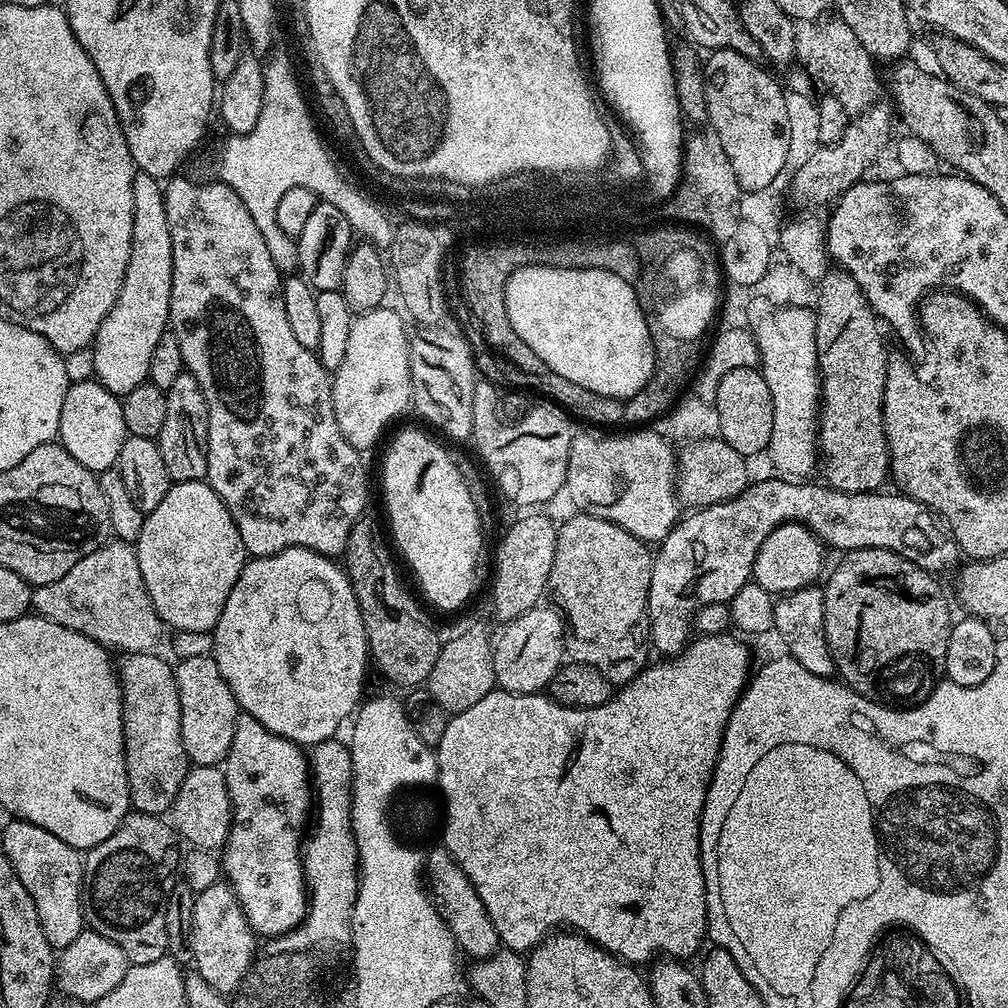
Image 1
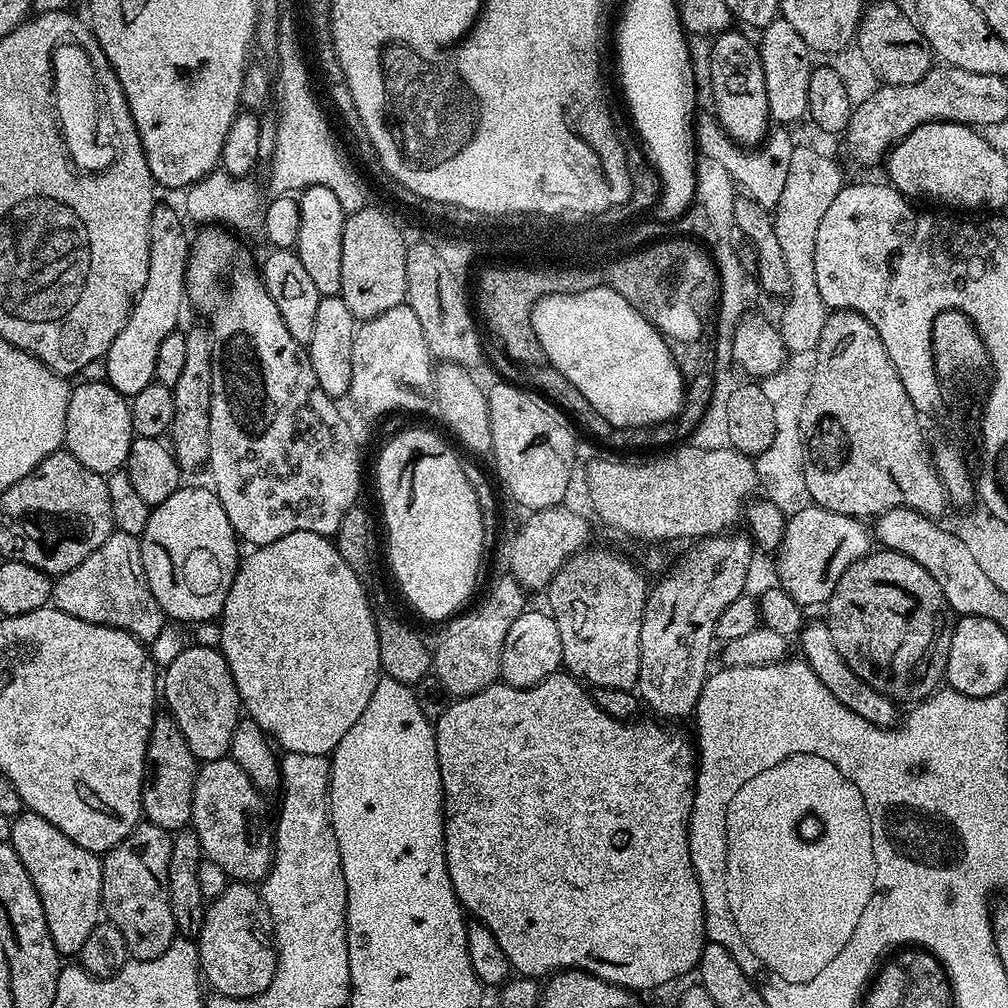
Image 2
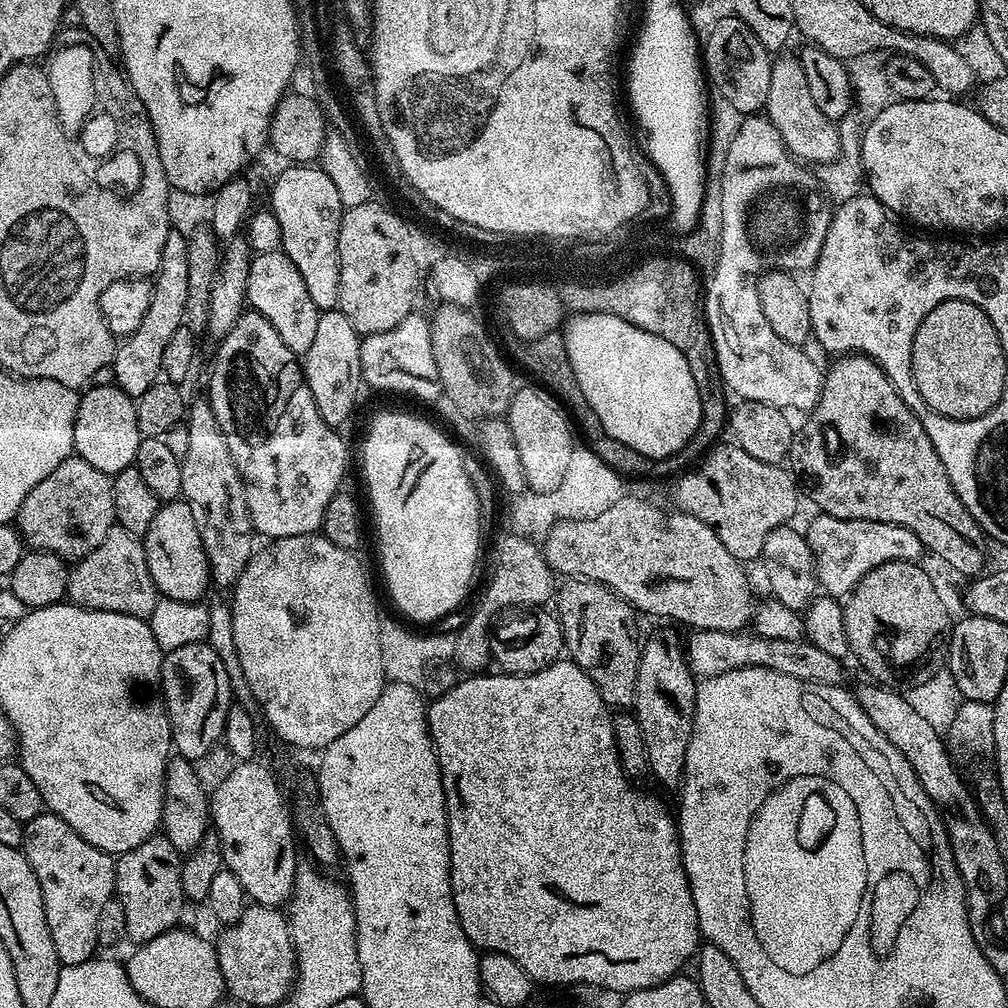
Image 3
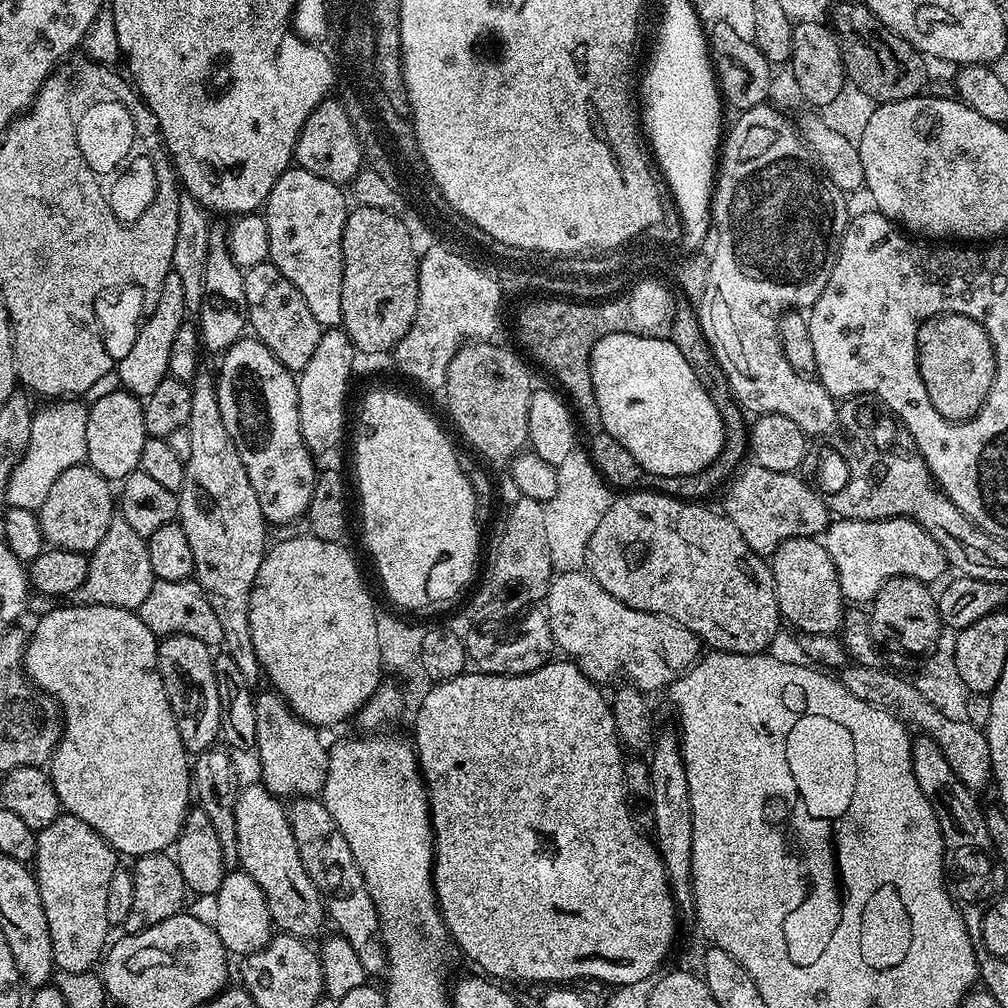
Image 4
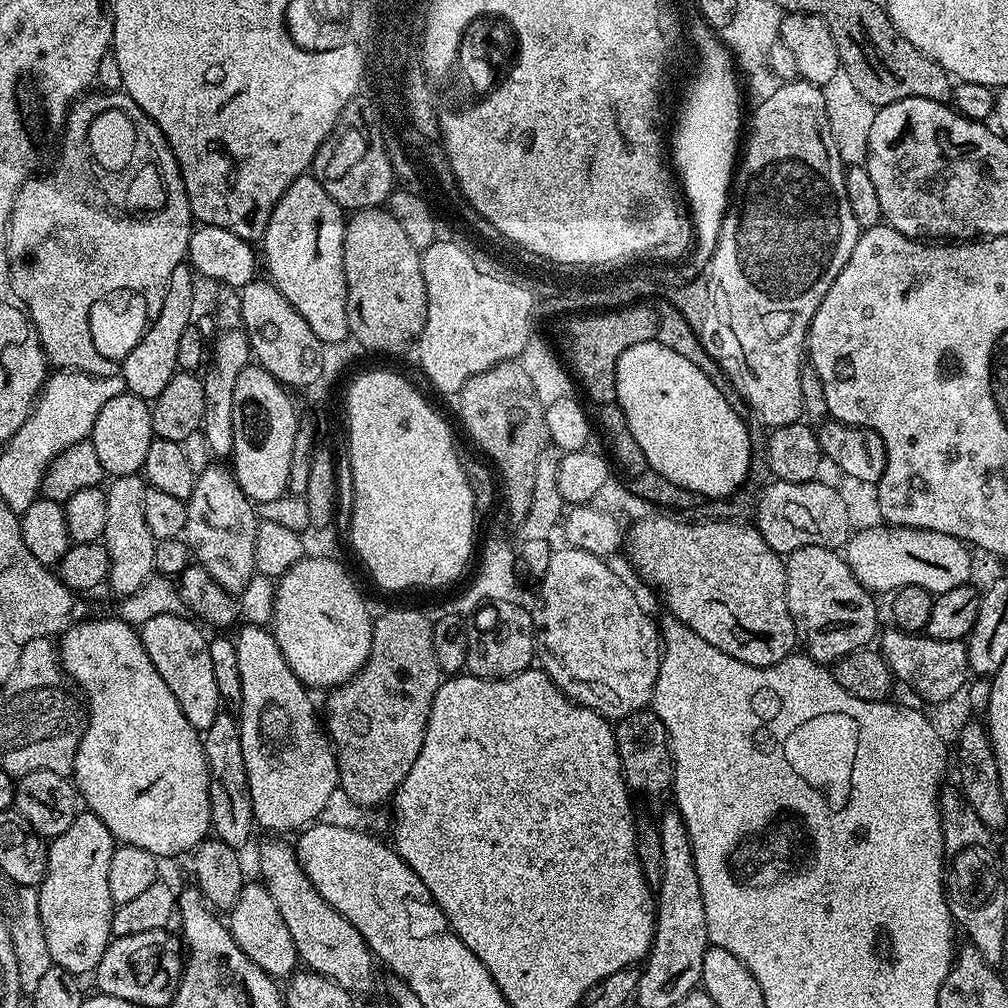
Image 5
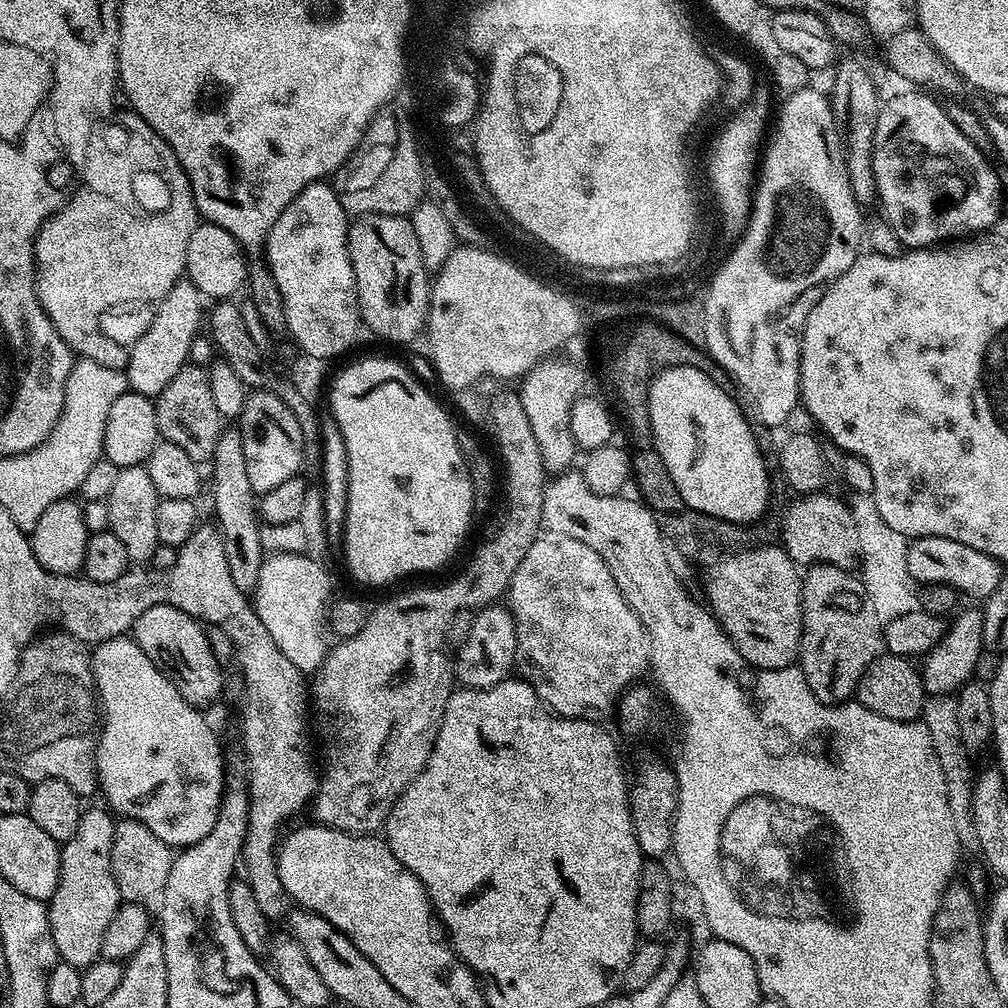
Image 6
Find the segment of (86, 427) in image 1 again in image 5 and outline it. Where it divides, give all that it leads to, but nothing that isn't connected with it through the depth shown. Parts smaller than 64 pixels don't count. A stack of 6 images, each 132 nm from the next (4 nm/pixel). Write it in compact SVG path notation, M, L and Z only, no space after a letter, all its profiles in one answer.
M127 390L110 398L110 402L98 410L98 418L94 418L90 437L94 451L98 453L98 462L102 462L105 473L112 478L137 475L143 469L153 438L149 401L138 398Z

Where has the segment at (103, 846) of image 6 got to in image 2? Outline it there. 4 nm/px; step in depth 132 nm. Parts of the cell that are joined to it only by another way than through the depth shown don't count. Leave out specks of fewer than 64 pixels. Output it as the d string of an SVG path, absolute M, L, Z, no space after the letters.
M23 811L12 822L12 849L22 858L22 866L26 866L26 874L34 882L34 890L38 890L38 898L42 902L42 910L46 914L46 926L50 926L50 938L54 938L54 946L58 949L61 957L75 957L86 946L86 938L90 938L90 930L94 930L96 924L102 920L102 860L97 853L78 846L58 826L46 822L38 814Z

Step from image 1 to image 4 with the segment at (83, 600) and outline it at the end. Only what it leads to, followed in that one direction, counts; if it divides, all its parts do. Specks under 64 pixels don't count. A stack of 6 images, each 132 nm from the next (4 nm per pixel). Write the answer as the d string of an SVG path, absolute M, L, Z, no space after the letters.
M113 518L102 542L98 542L98 546L88 556L83 595L88 595L85 597L94 604L137 610L146 601L153 581L147 539L134 534L130 522Z

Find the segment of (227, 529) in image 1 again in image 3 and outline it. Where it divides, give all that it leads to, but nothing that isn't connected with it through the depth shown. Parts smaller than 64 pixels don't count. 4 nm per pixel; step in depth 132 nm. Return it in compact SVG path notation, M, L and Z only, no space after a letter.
M180 498L161 503L154 514L154 522L150 522L150 530L142 537L142 543L150 578L154 578L157 593L161 597L183 603L201 599L200 595L210 587L209 564L189 503Z

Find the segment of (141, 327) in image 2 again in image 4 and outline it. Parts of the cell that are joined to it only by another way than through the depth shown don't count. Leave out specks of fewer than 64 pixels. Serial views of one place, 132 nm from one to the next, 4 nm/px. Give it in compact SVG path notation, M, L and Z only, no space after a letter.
M169 274L166 282L162 282L160 295L155 297L153 304L156 305L153 306L152 313L148 312L146 319L139 325L130 354L118 362L120 388L137 398L146 398L154 394L158 382L169 379L170 345L174 343L174 337L178 334L178 326L186 322L181 279Z

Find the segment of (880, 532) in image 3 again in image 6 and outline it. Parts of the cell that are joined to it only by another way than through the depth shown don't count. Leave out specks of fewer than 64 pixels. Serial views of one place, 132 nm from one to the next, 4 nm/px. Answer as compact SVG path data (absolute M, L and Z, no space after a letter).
M917 536L908 545L908 566L910 574L921 585L925 584L945 584L955 588L957 593L973 596L976 602L983 602L988 599L990 594L1000 585L1002 575L1001 561L995 560L993 556L982 554L974 550L974 546L962 546L962 542L954 542L950 538L941 536Z

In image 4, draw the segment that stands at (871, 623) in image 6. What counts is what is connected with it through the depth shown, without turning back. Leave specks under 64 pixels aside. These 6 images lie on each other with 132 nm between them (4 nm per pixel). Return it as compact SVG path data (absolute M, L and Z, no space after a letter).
M795 536L778 546L778 550L770 557L772 577L776 583L776 597L780 607L780 615L801 633L826 634L839 633L844 622L846 601L842 594L842 586L838 582L838 570L834 570L834 562L830 562L830 554L826 554L823 543L810 536Z

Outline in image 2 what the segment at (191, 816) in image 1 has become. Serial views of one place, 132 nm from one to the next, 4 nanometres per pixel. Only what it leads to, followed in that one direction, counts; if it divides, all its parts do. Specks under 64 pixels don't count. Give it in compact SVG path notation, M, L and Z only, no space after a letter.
M230 758L222 760L206 760L199 765L194 782L194 798L192 799L193 832L198 834L198 842L202 842L202 850L207 859L213 860L222 870L236 882L260 882L272 870L274 855L274 836L271 831L260 836L260 815L264 812L262 793L250 782L246 770L238 766Z

